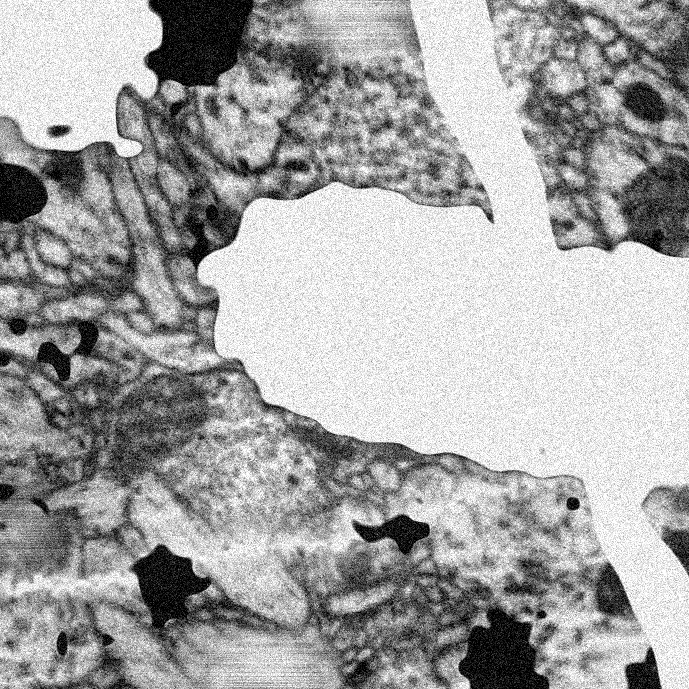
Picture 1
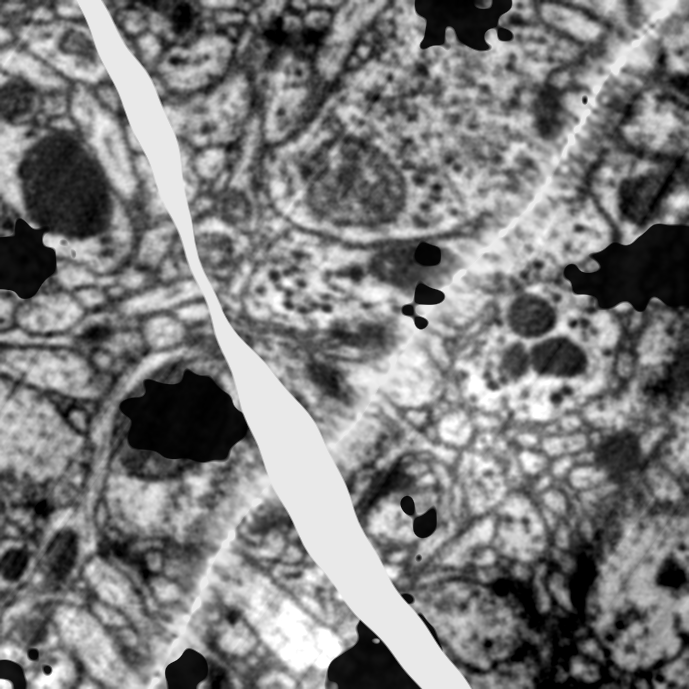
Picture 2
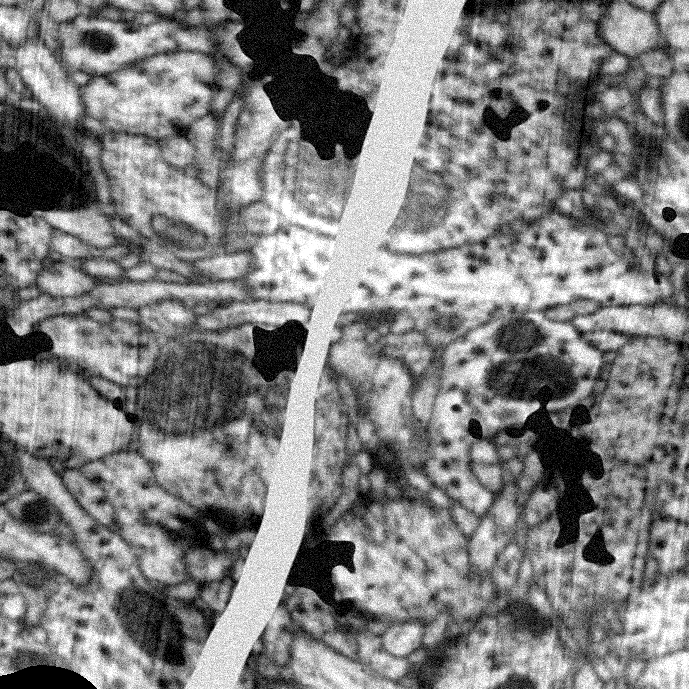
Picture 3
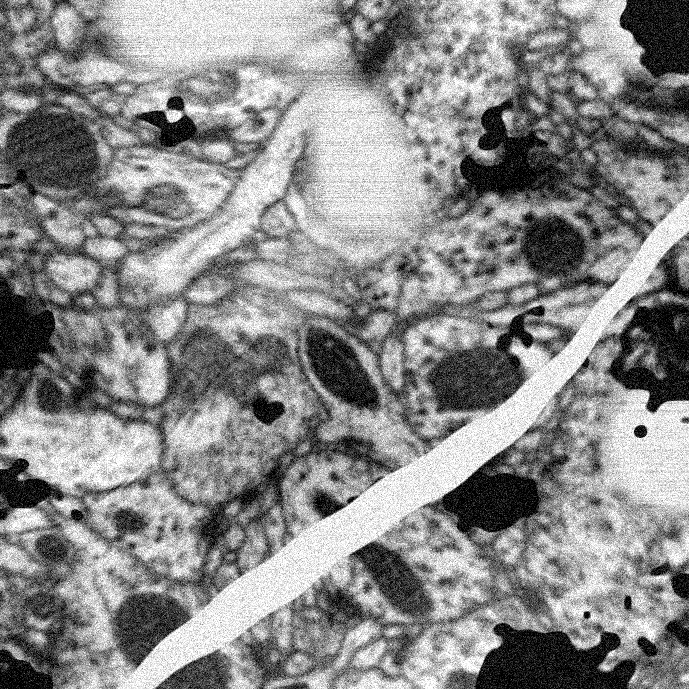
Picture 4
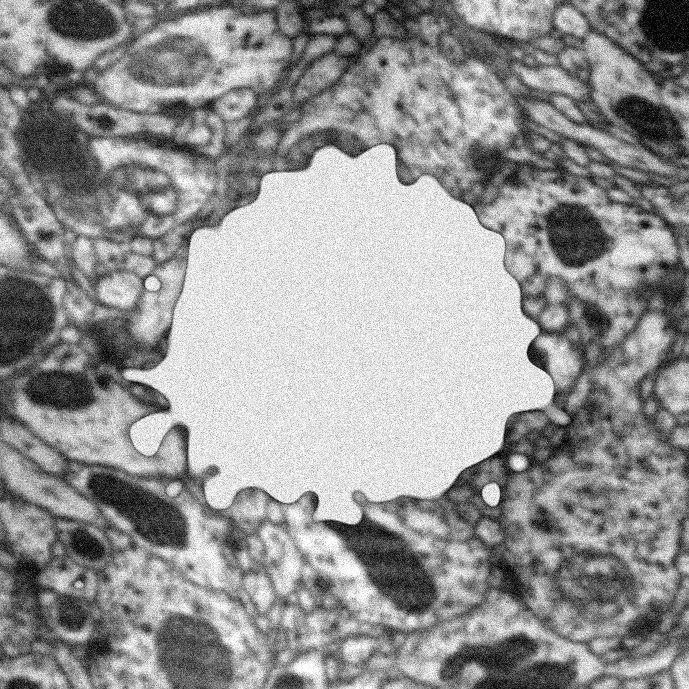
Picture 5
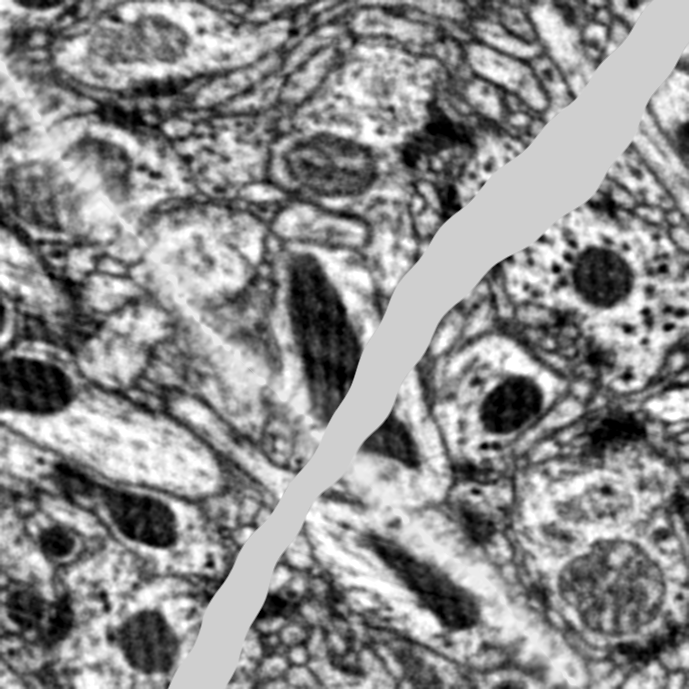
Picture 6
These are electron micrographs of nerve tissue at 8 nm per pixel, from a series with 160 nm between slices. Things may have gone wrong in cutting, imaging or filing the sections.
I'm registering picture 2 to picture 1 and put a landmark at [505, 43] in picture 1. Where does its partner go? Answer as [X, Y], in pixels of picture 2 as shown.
[509, 57]

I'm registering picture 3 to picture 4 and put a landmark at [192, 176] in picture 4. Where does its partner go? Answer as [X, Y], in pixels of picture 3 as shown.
[164, 178]

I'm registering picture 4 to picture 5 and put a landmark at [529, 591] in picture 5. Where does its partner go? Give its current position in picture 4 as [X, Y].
[551, 612]

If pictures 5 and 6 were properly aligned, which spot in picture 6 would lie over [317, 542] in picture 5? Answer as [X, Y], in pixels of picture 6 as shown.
[338, 560]

